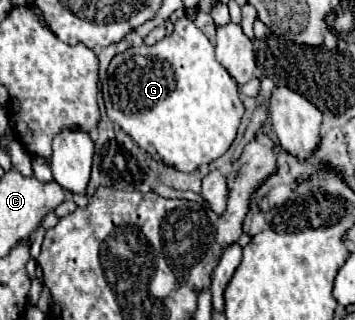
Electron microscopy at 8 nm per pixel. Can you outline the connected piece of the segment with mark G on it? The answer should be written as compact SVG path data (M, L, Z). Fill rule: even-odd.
M187 16L175 22L171 36L155 42L153 46L143 44L117 54L111 60L107 80L103 82L103 100L107 106L107 116L119 124L143 150L157 162L173 166L181 172L193 172L201 164L209 164L223 156L235 140L237 126L245 112L235 80L217 62L213 44Z

